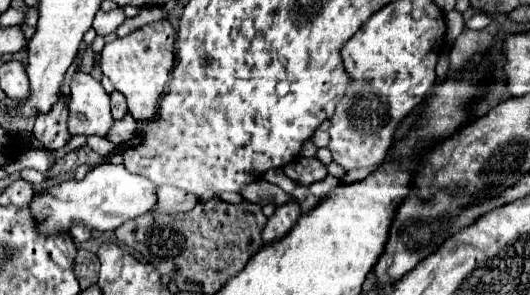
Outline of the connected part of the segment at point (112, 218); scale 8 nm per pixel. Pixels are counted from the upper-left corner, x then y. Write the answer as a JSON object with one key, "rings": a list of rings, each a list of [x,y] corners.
{"rings":[[[110,162],[94,166],[84,180],[64,180],[36,194],[30,202],[30,212],[36,220],[42,236],[68,234],[74,224],[82,224],[90,230],[116,230],[116,226],[152,210],[156,202],[156,186],[142,176],[128,172],[124,166]]]}

